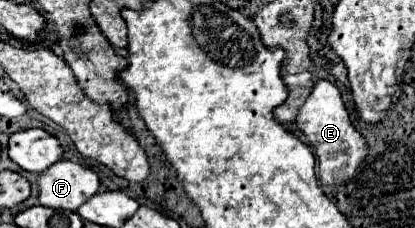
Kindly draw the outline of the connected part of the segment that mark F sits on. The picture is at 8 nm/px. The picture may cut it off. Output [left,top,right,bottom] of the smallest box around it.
[38,159,100,211]

